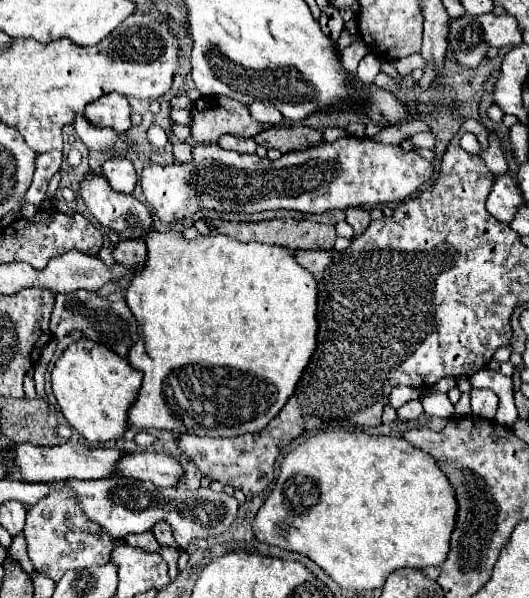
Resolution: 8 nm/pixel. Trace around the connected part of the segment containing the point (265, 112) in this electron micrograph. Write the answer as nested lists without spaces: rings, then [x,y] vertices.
[[[253,102],[249,106],[251,116],[255,116],[255,120],[261,123],[281,124],[283,116],[271,106],[271,104],[263,104],[263,102]]]

